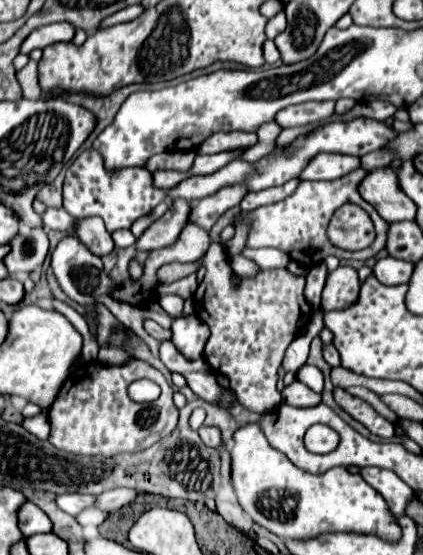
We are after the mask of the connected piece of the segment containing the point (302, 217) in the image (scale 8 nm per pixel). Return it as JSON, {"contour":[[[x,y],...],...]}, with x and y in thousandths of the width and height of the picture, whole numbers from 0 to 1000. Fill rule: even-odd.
{"contour":[[[842,303],[827,314],[818,314],[799,324],[780,324],[780,328],[733,328],[733,324],[723,324],[723,328],[709,328],[704,339],[695,342],[695,350],[686,350],[676,360],[619,371],[619,375],[610,375],[591,386],[567,386],[563,396],[596,393],[596,411],[591,411],[591,422],[586,422],[586,432],[582,432],[582,447],[652,447],[652,450],[676,454],[690,468],[719,476],[723,483],[752,479],[771,461],[794,461],[804,468],[870,468],[875,461],[894,458],[913,443],[917,400],[908,400],[889,386],[889,378],[851,357],[846,332],[861,317],[865,317],[865,306]],[[823,364],[842,364],[842,371],[865,378],[870,389],[879,393],[884,407],[889,407],[889,429],[884,429],[879,443],[870,443],[865,450],[837,450],[837,454],[832,450],[804,450],[799,443],[785,443],[785,436],[771,425],[771,411],[775,411],[785,386]]]}

